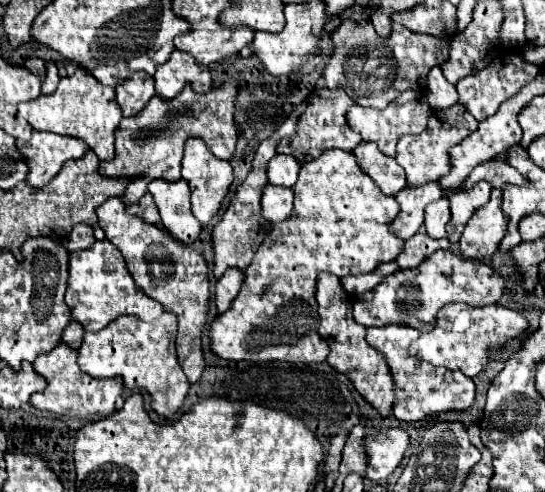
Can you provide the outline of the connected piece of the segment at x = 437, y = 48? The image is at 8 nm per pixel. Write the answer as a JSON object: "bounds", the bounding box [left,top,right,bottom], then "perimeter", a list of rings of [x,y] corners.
{"bounds":[325,21,449,109],"perimeter":[[[343,21],[333,33],[335,51],[331,61],[325,67],[325,85],[329,89],[343,87],[349,97],[363,107],[385,109],[399,93],[427,85],[427,73],[433,65],[439,65],[441,59],[449,53],[449,43],[431,35],[415,35],[413,31],[393,23],[393,31],[387,39],[379,37],[371,23],[353,23]]]}

